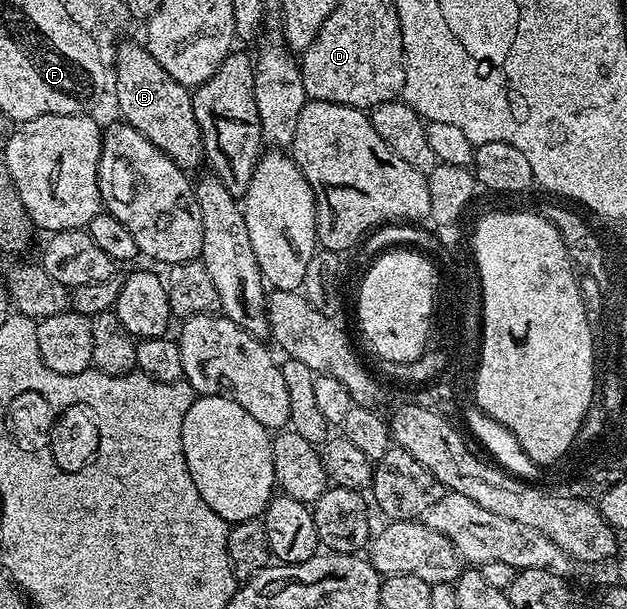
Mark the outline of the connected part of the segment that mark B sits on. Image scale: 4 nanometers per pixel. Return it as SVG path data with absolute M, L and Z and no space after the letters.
M127 40L120 43L116 50L115 63L113 65L113 92L115 88L115 104L119 107L122 123L133 126L157 150L164 154L184 170L192 170L205 160L203 150L203 135L197 126L197 118L193 118L193 102L191 92L177 78L170 76L149 54L149 50L142 43L134 44Z

